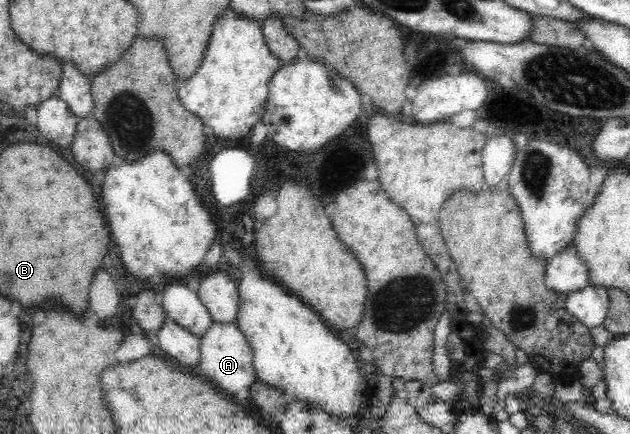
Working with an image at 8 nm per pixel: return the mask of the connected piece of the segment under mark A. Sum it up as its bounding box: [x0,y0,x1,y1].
[197,322,256,398]

